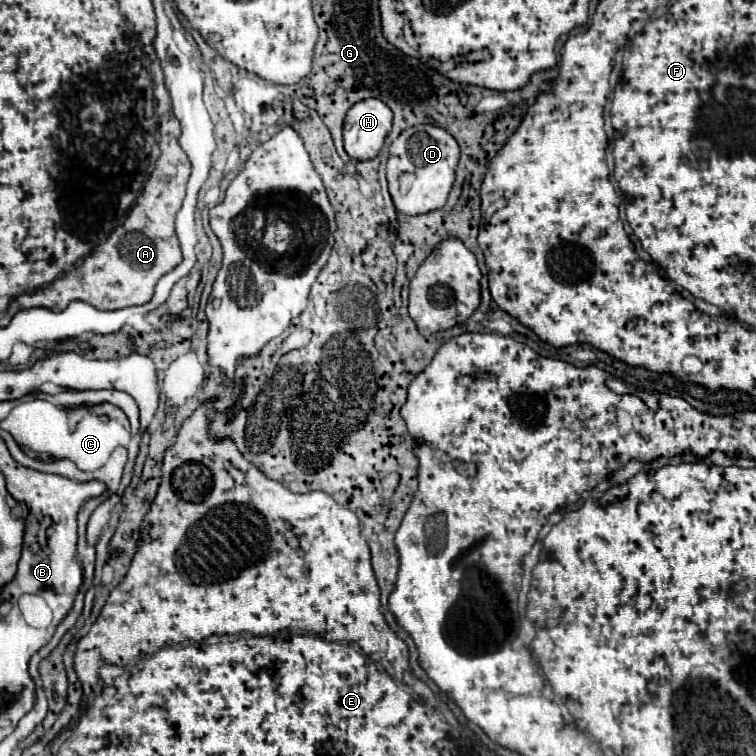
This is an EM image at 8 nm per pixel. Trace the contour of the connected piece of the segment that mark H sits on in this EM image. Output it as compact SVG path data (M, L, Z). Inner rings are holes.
M380 99L354 103L344 121L344 149L358 161L374 159L392 129L392 109Z

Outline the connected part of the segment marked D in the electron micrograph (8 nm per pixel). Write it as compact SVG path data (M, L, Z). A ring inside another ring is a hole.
M414 125L404 129L400 137L390 145L388 159L388 183L396 209L406 215L422 215L444 207L450 187L454 183L454 169L458 165L458 159L460 147L446 129L436 125ZM402 173L414 173L414 181L402 187Z

